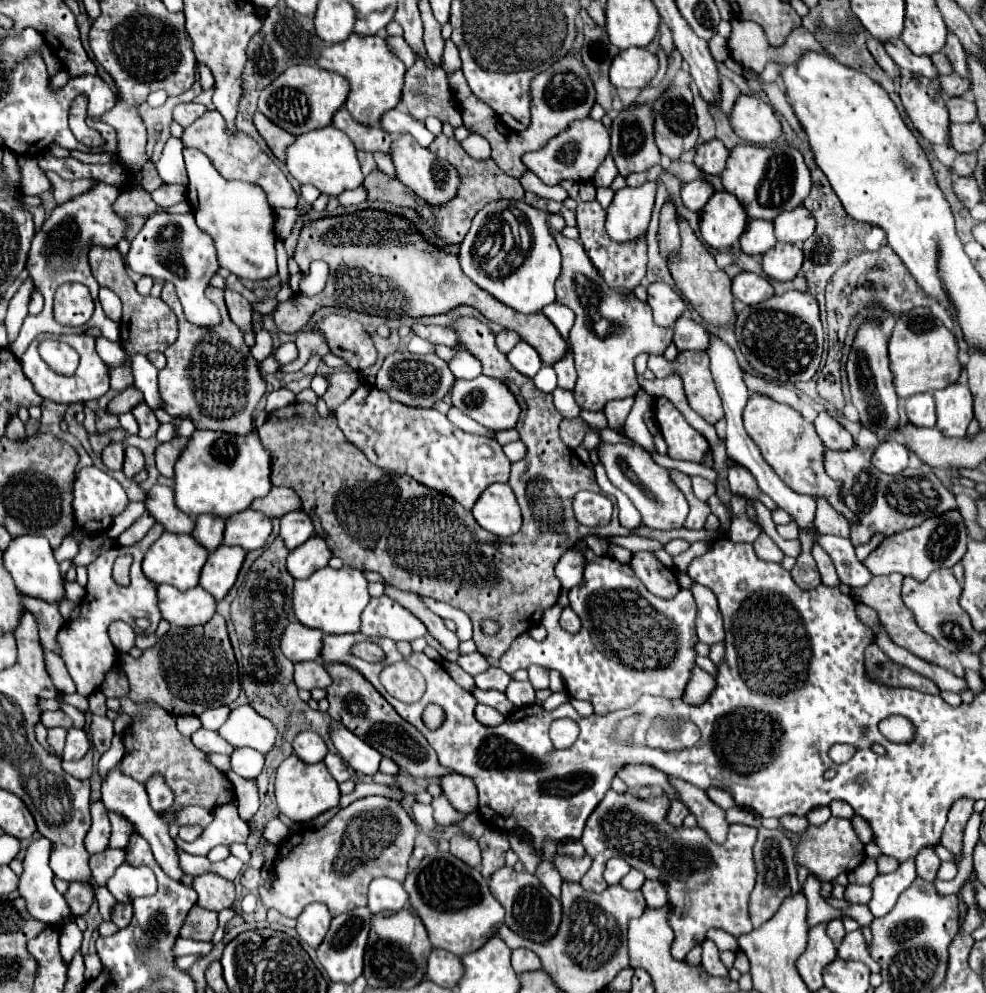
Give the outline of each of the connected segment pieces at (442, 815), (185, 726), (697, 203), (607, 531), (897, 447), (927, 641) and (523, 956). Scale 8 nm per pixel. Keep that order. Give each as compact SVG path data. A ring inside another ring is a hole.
M440 794L440 796L434 796L432 798L432 808L434 808L434 820L438 822L438 824L452 824L452 822L458 822L458 820L462 820L464 818L464 814L460 814L460 812L456 812L454 808L452 808L452 804Z
M178 716L176 720L178 720L178 730L182 734L186 734L186 736L192 734L192 732L196 732L198 728L202 728L200 718L196 718L196 716Z
M692 180L692 182L686 182L682 188L682 200L684 200L686 208L690 208L694 212L702 210L712 194L714 194L714 188L706 180Z
M614 508L614 516L612 516L610 524L604 526L604 528L596 528L596 534L602 534L602 536L628 536L628 534L634 534L634 532L628 530L628 528L624 528L618 522L618 510Z
M898 440L882 442L872 456L872 464L884 474L898 474L910 464L910 450Z
M900 574L874 576L864 588L856 588L854 592L850 592L850 596L852 596L856 602L862 602L862 604L874 608L874 610L880 614L880 620L882 620L882 624L884 624L884 628L886 628L886 632L888 632L888 636L892 638L894 644L906 648L908 652L912 652L914 656L918 656L918 658L922 658L922 660L926 660L926 662L930 662L930 664L936 664L936 666L940 666L940 668L946 668L948 672L952 672L952 674L958 676L958 678L964 678L964 668L962 668L958 656L956 656L954 652L942 648L930 634L922 632L922 630L918 628L918 624L914 622L914 616L906 610L906 606L904 606L904 602L902 602L902 594L900 594L902 580L904 580L904 576L900 576Z
M516 948L512 950L512 966L516 970L516 974L522 974L522 972L528 972L528 970L540 970L542 964L540 964L540 958L526 950L526 948Z

